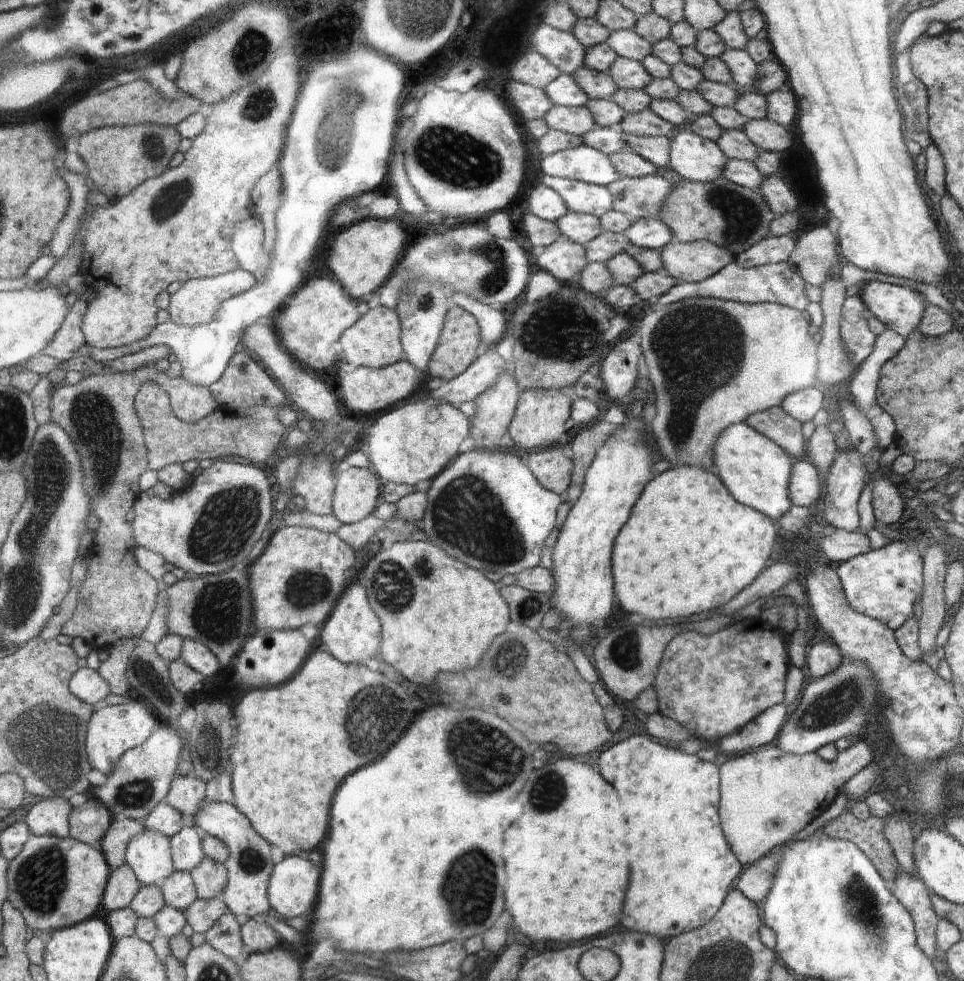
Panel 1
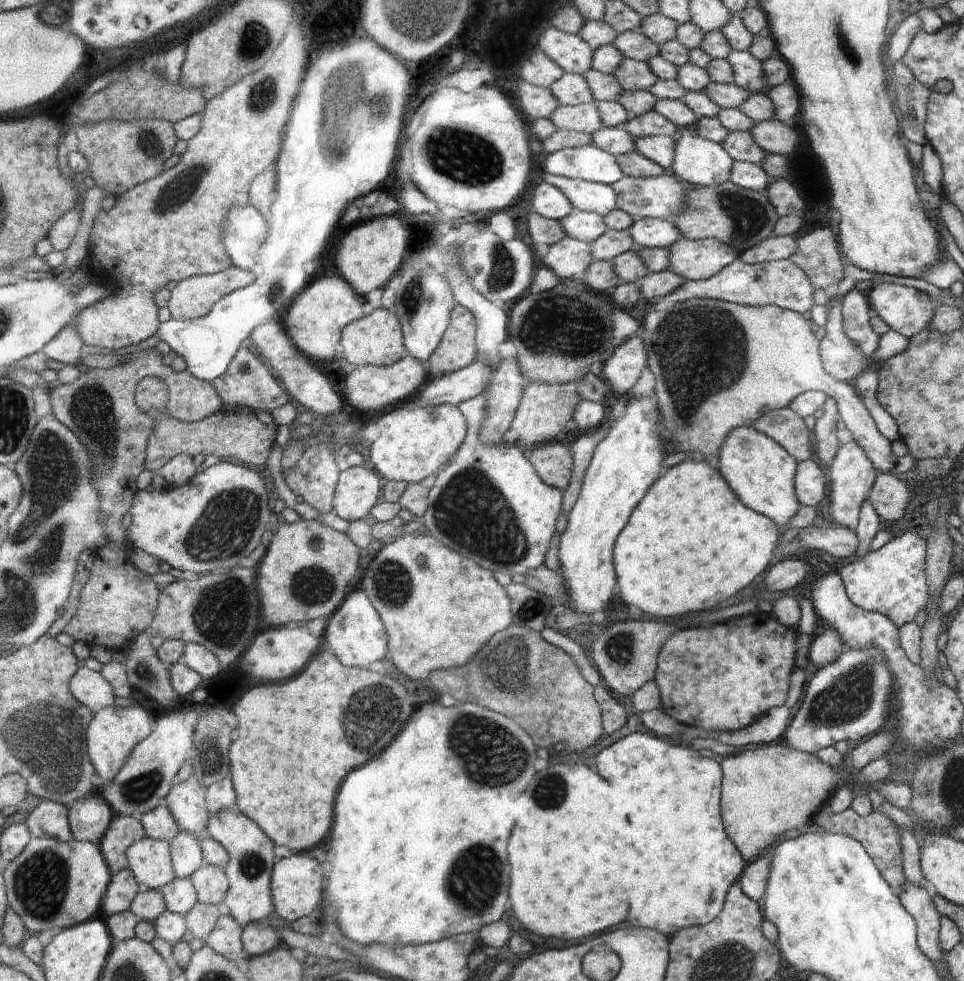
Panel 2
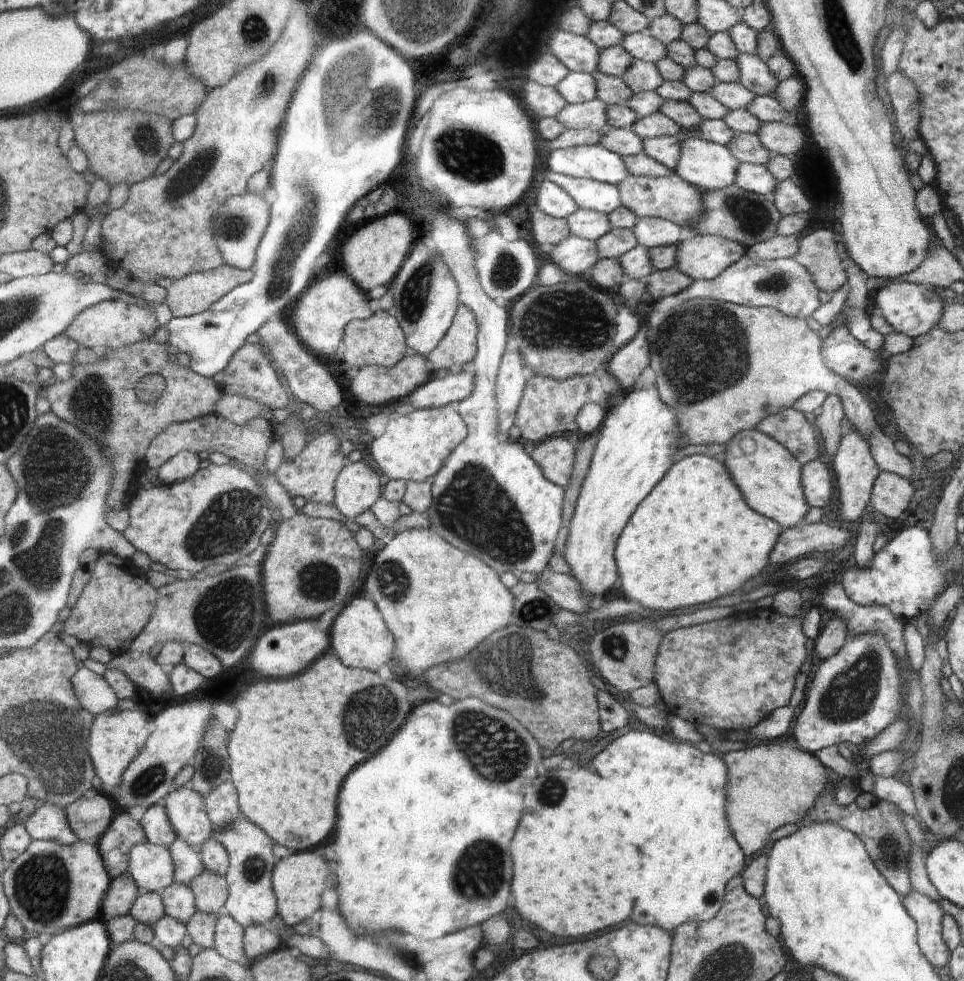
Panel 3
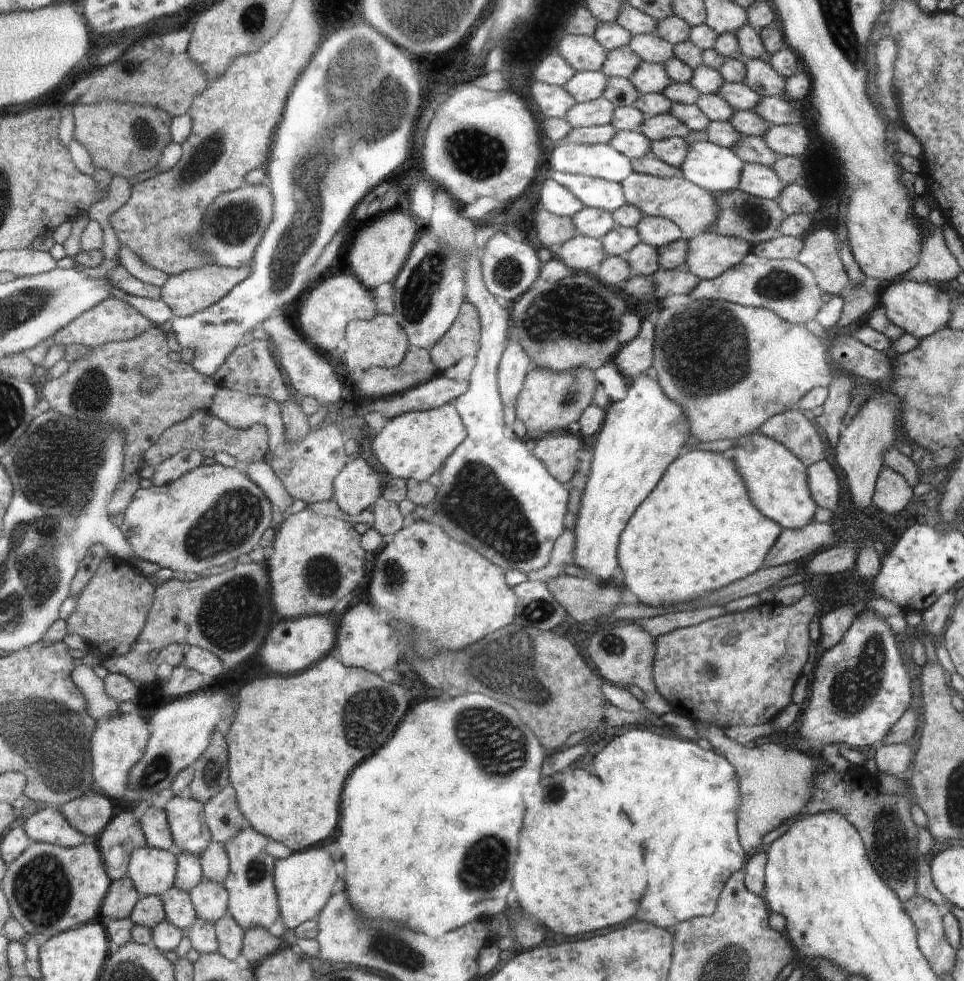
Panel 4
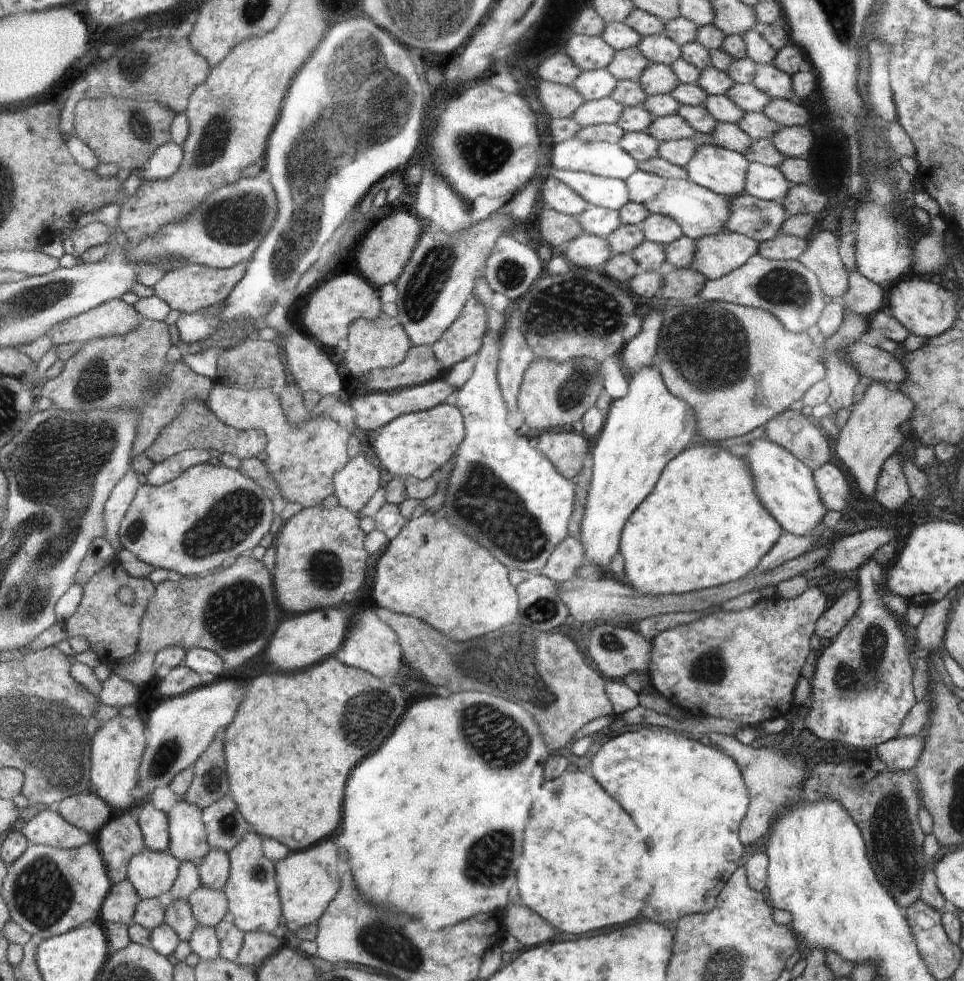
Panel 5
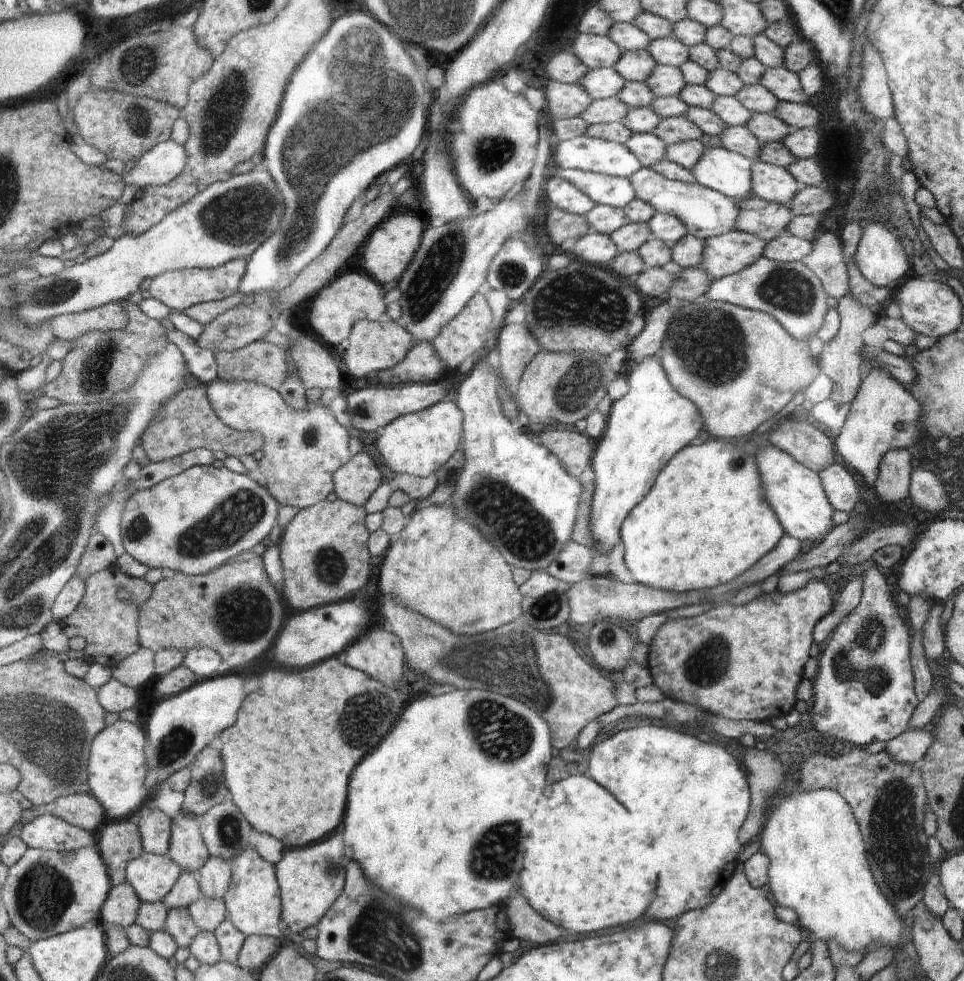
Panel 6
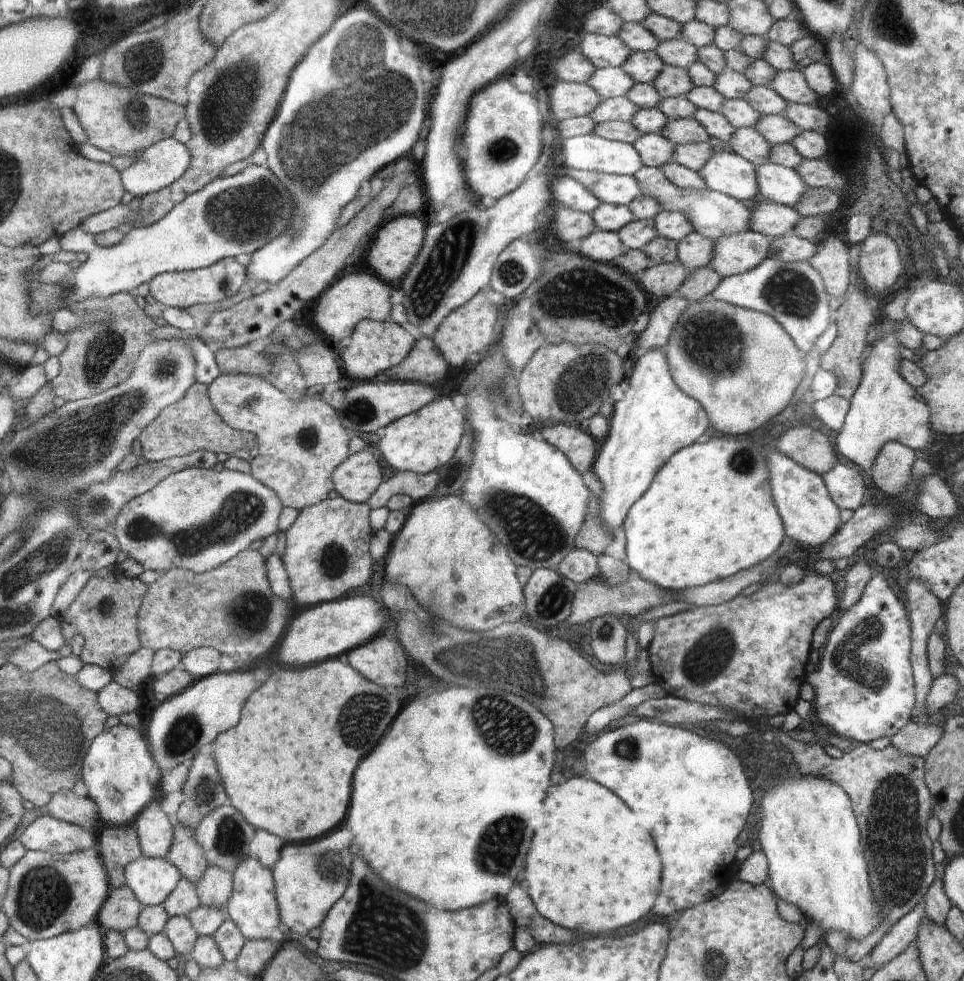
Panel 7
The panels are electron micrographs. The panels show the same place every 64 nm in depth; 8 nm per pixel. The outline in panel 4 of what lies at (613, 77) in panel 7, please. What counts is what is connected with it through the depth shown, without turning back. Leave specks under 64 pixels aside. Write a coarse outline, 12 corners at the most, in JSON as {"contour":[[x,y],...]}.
{"contour":[[576,71],[563,88],[576,103],[602,97],[604,72]]}

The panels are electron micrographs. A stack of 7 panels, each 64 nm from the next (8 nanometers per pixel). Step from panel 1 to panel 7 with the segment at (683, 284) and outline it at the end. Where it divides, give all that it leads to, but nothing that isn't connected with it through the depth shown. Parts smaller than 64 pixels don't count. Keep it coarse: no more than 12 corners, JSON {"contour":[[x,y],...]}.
{"contour":[[767,257],[724,277],[716,301],[771,315],[803,351],[828,327],[806,261]]}

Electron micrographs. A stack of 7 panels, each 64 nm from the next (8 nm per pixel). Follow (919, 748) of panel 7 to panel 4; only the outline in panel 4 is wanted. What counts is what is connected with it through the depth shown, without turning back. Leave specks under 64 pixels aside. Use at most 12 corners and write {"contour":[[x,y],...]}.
{"contour":[[912,742],[880,745],[869,754],[879,773],[902,778],[912,765]]}

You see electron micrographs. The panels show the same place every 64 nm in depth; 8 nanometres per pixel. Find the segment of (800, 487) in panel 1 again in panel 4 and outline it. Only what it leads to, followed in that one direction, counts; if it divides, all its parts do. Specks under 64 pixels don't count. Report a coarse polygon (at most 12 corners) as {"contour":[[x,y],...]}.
{"contour":[[826,459],[807,467],[818,507],[837,512],[840,482]]}

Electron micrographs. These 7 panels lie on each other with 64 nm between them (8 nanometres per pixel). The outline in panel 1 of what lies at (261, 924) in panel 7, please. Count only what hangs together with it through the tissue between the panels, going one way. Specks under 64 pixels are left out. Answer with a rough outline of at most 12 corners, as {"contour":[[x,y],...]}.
{"contour":[[206,801],[203,833],[224,839],[224,892],[243,920],[270,908],[270,844],[235,804]]}

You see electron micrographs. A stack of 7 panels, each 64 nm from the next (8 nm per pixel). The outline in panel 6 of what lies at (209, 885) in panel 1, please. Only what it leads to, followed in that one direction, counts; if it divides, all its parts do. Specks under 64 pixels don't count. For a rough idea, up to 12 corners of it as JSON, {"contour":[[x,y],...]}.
{"contour":[[202,895],[189,909],[204,932],[230,918],[225,898]]}

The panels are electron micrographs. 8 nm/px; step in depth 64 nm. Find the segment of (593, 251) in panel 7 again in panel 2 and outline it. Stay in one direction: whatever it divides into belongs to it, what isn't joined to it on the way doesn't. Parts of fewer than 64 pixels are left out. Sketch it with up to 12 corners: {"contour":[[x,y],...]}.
{"contour":[[565,236],[541,257],[563,281],[594,262],[588,243]]}

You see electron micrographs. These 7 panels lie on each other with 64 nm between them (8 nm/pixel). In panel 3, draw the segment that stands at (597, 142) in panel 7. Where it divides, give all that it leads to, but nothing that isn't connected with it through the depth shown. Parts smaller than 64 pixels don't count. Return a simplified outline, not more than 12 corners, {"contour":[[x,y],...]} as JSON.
{"contour":[[600,144],[553,150],[553,173],[613,185],[623,157]]}

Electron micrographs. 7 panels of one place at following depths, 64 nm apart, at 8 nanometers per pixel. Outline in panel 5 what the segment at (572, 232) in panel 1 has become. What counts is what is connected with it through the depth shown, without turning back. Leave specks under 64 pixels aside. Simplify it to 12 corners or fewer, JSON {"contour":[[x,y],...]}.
{"contour":[[589,205],[583,233],[608,238],[622,225],[618,210]]}

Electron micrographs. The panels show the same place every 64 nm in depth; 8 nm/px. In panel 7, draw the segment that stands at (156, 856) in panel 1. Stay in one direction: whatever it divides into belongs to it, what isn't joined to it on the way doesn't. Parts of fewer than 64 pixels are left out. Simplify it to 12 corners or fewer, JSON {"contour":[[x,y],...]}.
{"contour":[[168,858],[127,867],[128,885],[147,906],[165,905],[183,881]]}

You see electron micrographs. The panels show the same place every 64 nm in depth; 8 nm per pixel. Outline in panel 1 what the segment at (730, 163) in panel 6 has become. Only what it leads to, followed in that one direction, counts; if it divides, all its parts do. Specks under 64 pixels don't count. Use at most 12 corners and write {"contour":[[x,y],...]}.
{"contour":[[676,132],[670,169],[683,179],[710,182],[728,160],[718,143]]}

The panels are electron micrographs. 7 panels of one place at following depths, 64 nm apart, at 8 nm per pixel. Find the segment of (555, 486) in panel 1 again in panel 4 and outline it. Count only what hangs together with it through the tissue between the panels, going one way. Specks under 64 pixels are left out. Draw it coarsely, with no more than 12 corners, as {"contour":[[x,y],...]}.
{"contour":[[574,433],[534,441],[536,455],[555,479],[568,484],[578,466]]}

